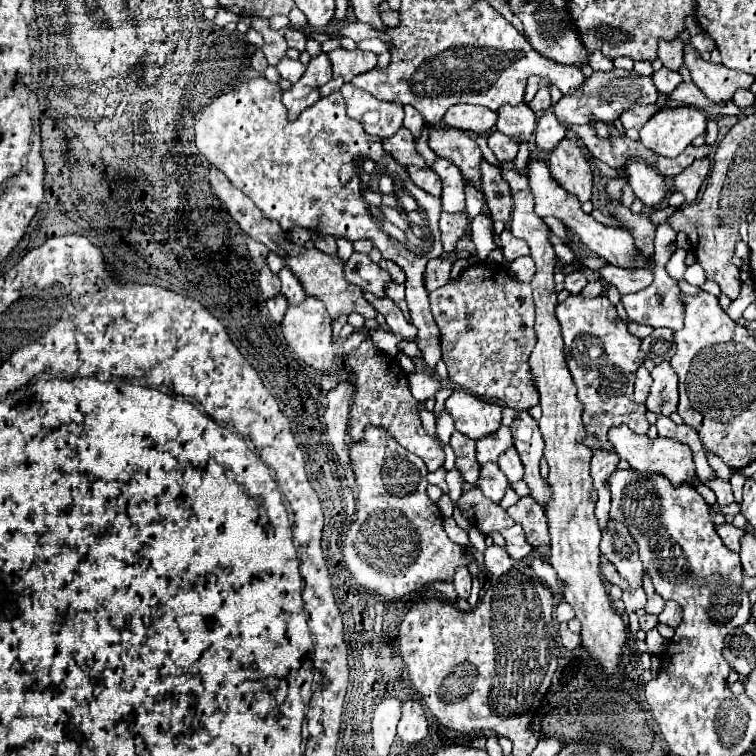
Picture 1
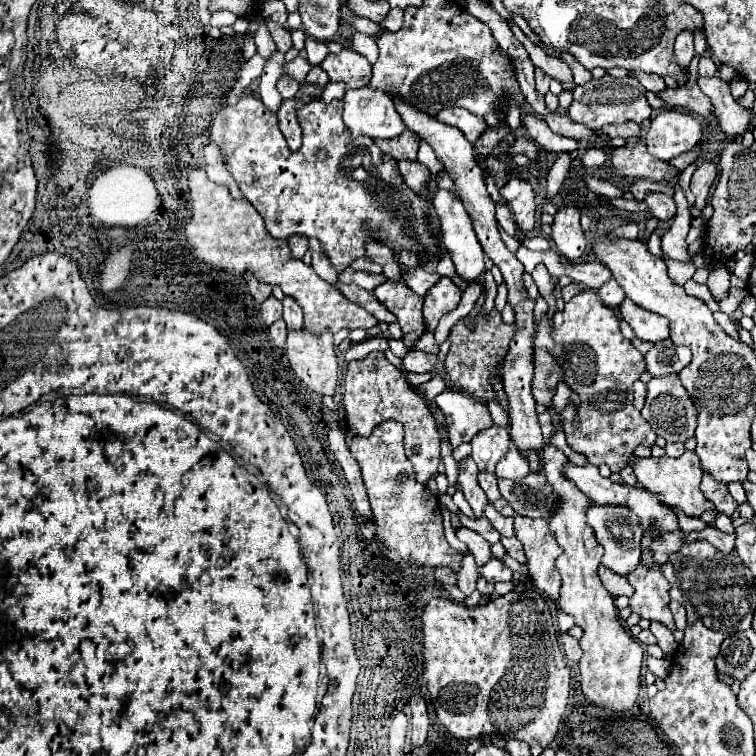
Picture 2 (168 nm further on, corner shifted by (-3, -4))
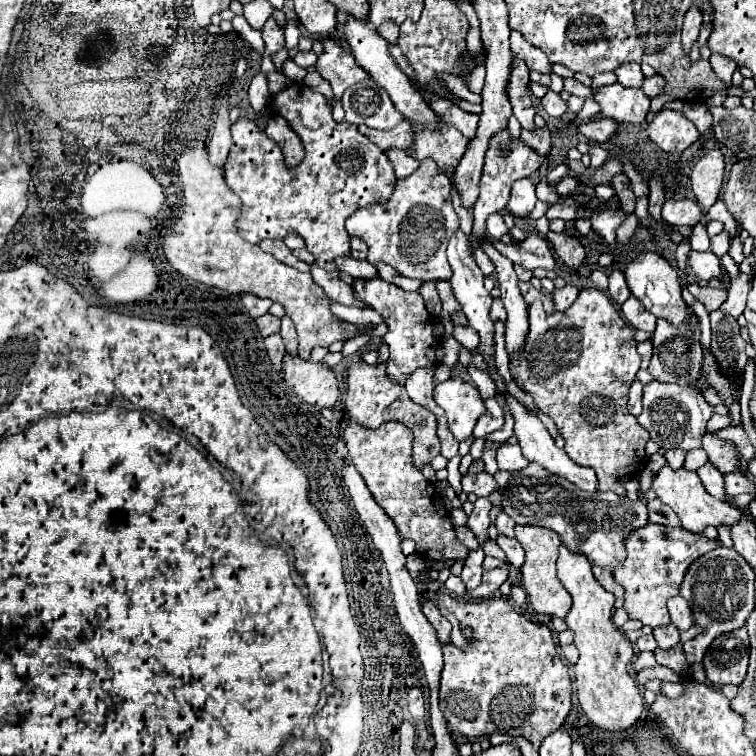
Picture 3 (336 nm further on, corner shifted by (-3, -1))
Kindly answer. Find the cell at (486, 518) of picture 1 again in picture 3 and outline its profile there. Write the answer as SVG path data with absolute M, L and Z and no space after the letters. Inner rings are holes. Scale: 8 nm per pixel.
M501 512L501 514L497 516L495 526L497 526L499 534L503 534L503 536L507 536L507 538L515 538L515 532L513 532L515 522L513 522L513 520L511 520L511 518L509 518L505 512Z

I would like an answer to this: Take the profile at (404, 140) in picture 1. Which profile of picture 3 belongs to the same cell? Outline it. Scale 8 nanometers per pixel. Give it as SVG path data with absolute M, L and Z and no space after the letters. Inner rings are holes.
M403 120L397 128L393 130L371 130L371 128L365 128L365 126L359 126L359 130L369 138L373 140L373 144L377 144L381 150L389 150L389 148L403 148L403 150L409 150L413 148L415 144L415 132L413 132L413 126Z

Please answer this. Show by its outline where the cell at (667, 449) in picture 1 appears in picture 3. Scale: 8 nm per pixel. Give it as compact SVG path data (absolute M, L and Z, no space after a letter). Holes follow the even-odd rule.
M663 466L655 476L653 476L653 484L651 484L651 490L657 494L657 498L661 502L665 502L667 506L671 506L677 516L681 518L681 526L689 532L703 532L705 526L719 526L719 524L727 524L727 526L733 526L735 522L739 522L741 518L741 512L735 510L733 506L729 506L727 502L721 502L717 498L713 498L701 484L697 472L691 472L687 470L685 466L679 468L679 470L673 470L673 468L667 468Z

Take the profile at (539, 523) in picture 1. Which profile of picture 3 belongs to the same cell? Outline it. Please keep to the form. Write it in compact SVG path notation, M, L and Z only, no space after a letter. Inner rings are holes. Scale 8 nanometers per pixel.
M515 526L515 538L521 542L521 546L525 550L525 564L521 568L521 574L523 574L521 586L525 588L533 610L539 614L565 618L565 614L571 608L571 596L563 588L561 580L557 578L557 568L555 568L557 548L561 544L559 534L549 528L541 528L541 526Z

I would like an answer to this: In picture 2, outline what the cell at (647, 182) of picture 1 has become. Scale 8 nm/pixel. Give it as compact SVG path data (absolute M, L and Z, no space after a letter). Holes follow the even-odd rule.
M649 193L647 199L645 199L645 203L649 205L651 215L657 217L659 221L669 221L677 213L675 201L669 195L663 195L663 193Z

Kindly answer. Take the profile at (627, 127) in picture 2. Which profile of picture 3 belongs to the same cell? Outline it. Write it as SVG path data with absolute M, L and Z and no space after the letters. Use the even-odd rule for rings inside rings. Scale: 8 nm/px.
M595 118L595 120L589 120L589 122L583 122L579 126L581 134L585 134L589 140L593 142L609 142L617 130L619 130L619 124L615 120L609 120L609 118Z

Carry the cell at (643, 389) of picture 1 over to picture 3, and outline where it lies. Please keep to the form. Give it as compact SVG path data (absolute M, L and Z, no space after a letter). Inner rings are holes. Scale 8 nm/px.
M633 380L629 390L629 412L633 416L641 414L641 394L643 394L643 384L639 380Z

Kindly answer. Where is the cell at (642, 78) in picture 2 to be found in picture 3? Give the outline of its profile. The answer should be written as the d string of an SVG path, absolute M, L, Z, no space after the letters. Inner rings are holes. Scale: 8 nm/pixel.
M631 62L631 64L623 64L615 70L617 74L617 82L623 84L623 86L635 86L635 88L641 88L645 76L641 72L641 64L637 62Z

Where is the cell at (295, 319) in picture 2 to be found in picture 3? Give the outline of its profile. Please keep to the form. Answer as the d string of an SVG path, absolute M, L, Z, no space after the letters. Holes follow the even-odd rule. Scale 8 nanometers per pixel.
M285 314L283 320L281 320L281 336L283 336L283 342L285 342L285 350L287 352L297 352L297 332L295 332L295 324L293 320Z

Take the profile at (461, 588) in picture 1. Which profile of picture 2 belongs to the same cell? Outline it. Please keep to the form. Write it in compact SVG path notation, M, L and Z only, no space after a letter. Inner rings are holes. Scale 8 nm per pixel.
M467 553L463 557L463 563L461 563L461 571L457 573L459 575L459 589L465 593L465 595L471 595L475 591L475 583L477 583L477 577L479 577L479 569L475 565L475 559L471 553Z

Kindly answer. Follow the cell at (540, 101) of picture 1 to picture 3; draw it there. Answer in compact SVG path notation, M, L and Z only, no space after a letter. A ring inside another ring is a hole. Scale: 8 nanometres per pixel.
M549 90L549 92L541 98L541 106L545 108L545 112L547 112L551 118L561 118L561 114L567 110L565 100L561 100L559 94L555 94L553 90Z

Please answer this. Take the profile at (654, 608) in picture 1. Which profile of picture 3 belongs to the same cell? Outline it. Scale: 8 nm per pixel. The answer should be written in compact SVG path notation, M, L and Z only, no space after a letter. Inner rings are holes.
M671 624L654 628L653 636L655 636L659 648L671 648L671 646L679 644L679 630L675 630Z

